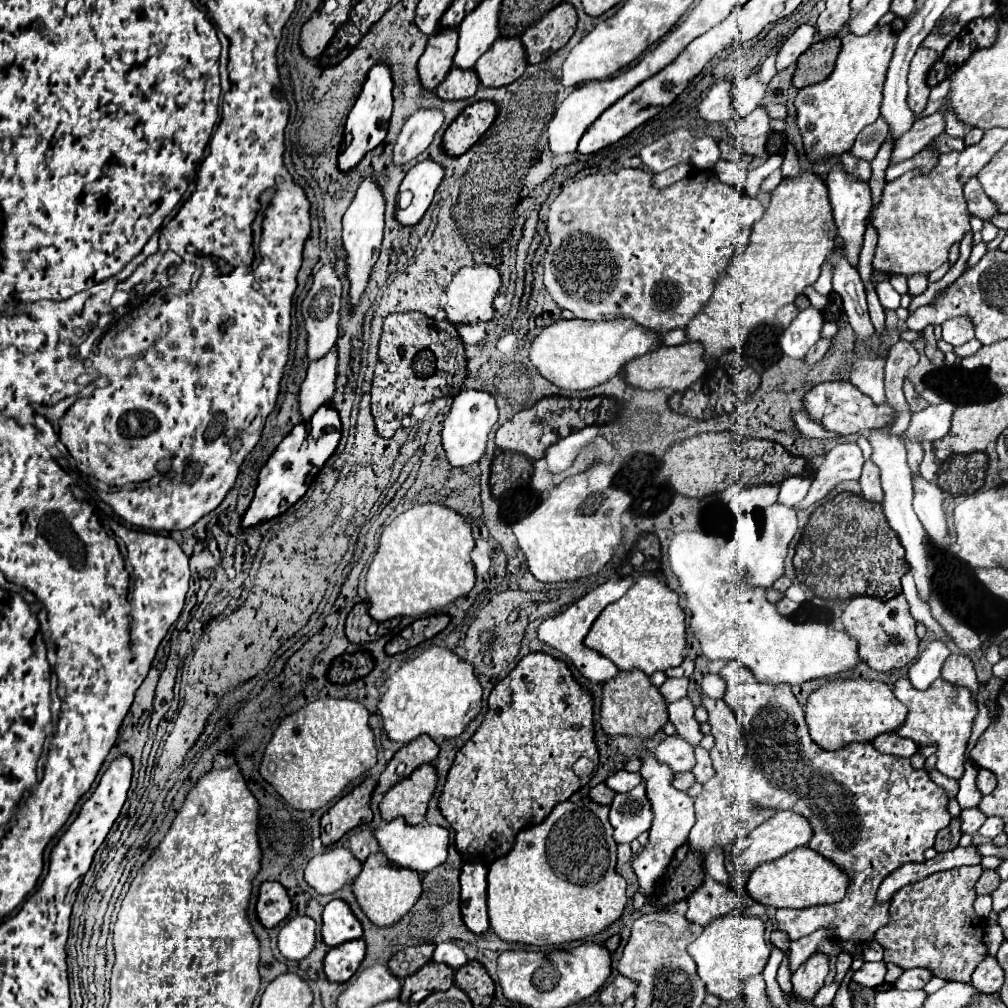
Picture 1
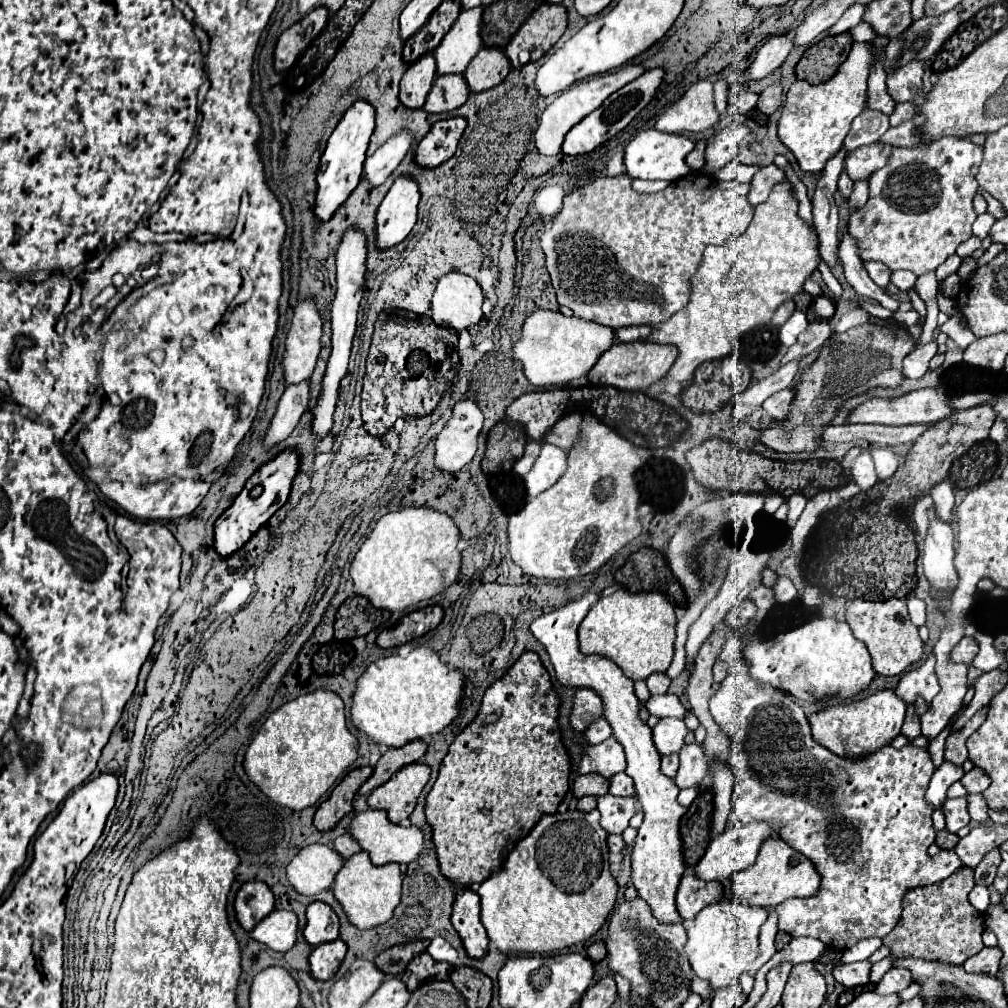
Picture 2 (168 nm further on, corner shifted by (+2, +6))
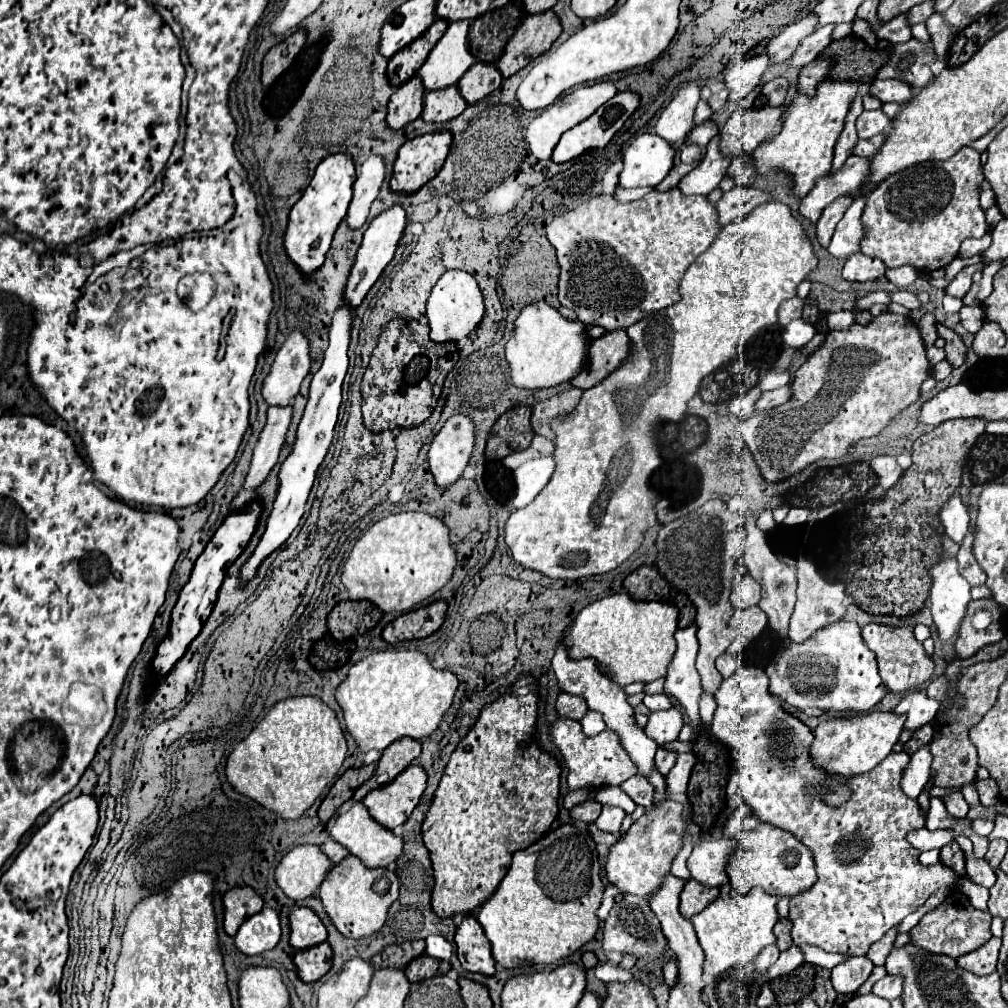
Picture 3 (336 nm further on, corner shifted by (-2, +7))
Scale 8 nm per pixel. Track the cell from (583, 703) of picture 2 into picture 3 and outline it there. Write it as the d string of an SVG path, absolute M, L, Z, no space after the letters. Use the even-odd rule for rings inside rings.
M560 693L558 695L556 709L558 709L560 717L564 717L564 719L576 719L576 721L580 721L588 713L586 701L582 701L582 697L574 697L570 693Z

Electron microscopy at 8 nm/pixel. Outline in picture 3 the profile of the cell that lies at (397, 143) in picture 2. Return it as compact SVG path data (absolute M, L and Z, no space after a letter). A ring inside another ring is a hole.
M370 155L358 171L358 179L354 183L354 197L346 215L346 221L352 229L358 229L364 225L368 217L368 209L372 201L378 197L378 191L386 177L386 161L384 157Z

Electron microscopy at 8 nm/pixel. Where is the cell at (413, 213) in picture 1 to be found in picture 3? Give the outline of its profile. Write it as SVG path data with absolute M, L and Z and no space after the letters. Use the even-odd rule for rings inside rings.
M392 205L390 209L382 211L380 215L376 215L376 217L372 219L370 227L368 227L366 233L364 233L364 241L362 241L362 245L360 245L360 249L358 249L356 263L354 263L354 267L352 267L352 271L350 271L350 279L348 279L346 293L344 293L344 301L350 303L352 309L356 309L356 307L362 303L362 299L364 299L366 293L368 293L368 289L376 283L376 279L380 277L380 273L384 271L384 267L392 261L394 251L396 251L396 247L398 247L398 243L400 243L400 239L402 239L402 235L404 235L406 223L408 223L408 221L406 221L406 211L404 211L402 205Z

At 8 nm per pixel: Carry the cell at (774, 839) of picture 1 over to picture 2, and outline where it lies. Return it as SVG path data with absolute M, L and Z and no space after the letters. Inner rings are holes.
M754 822L754 824L746 824L746 826L734 826L730 830L724 830L722 834L718 834L710 846L706 848L704 856L692 866L692 874L698 876L700 880L704 882L710 882L710 880L724 880L732 874L736 874L738 870L742 868L748 868L750 864L756 862L756 856L758 856L758 848L760 844L768 838L768 836L776 836L774 830L770 830L770 826L766 826L764 822Z

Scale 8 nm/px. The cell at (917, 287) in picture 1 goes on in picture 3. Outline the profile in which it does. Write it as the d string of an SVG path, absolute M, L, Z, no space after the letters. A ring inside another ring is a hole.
M924 313L924 315L922 315L922 319L918 321L918 329L920 329L920 335L922 335L922 339L924 339L924 345L926 345L926 347L932 347L932 345L934 345L934 341L938 339L934 323L936 323L936 319L934 319L934 315L930 315L930 313Z

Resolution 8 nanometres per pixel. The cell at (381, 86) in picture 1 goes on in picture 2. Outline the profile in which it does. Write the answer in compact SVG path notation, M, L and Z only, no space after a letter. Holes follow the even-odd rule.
M356 102L332 132L316 174L316 200L312 208L316 222L330 220L338 210L338 206L342 206L346 198L352 194L352 190L358 186L372 130L374 130L374 108L368 102Z

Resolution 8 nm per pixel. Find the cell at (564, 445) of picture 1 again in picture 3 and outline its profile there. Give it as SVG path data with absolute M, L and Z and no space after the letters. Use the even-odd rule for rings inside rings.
M548 455L548 457L542 457L542 459L534 459L534 461L528 461L528 463L520 465L514 471L514 479L516 477L518 479L516 479L516 493L510 499L510 505L520 509L520 507L528 505L530 501L534 501L536 495L550 481L554 469L556 469L554 455Z

